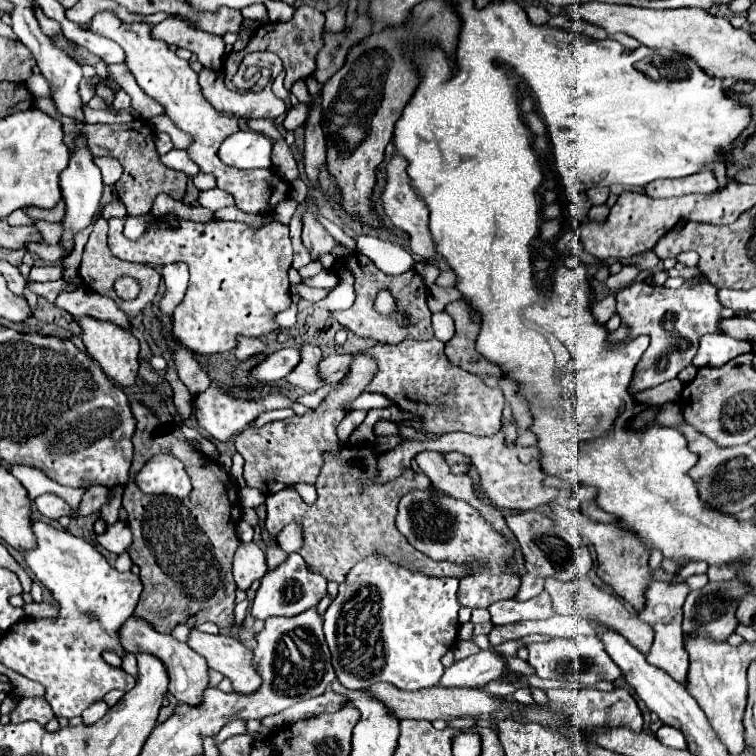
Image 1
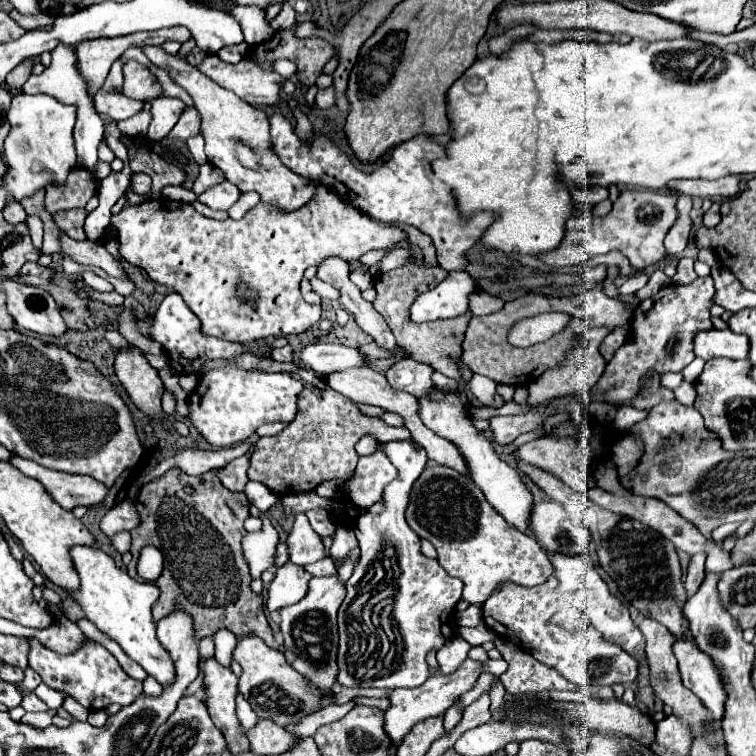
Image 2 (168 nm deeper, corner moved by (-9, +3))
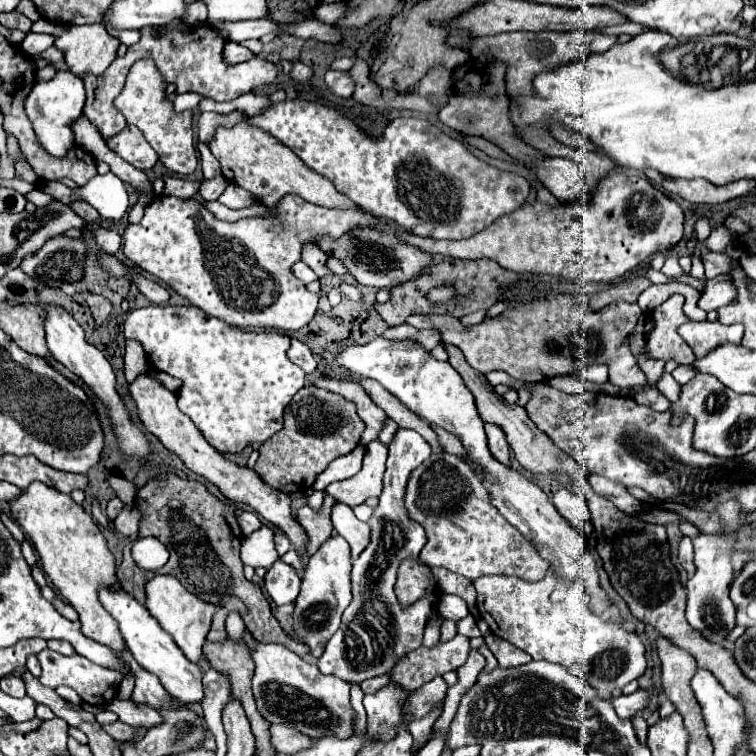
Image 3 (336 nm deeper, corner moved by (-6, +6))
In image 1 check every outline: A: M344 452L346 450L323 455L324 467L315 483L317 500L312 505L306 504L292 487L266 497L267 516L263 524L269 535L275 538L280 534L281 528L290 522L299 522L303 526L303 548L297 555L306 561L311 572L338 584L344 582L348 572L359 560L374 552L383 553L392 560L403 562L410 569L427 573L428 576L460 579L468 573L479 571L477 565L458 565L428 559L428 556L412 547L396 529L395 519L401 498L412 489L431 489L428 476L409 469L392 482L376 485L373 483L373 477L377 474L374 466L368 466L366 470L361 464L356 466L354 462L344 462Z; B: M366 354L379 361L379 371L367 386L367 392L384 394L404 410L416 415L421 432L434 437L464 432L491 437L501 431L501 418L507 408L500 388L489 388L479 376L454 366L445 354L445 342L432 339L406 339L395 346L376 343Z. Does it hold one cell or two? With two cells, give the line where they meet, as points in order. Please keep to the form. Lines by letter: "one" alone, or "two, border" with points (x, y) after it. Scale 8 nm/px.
A: one
B: one

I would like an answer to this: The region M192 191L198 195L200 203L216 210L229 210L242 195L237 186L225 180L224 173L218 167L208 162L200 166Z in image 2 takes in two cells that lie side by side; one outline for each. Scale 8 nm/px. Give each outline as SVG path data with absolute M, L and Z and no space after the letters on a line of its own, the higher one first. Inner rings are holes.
M207 162L203 166L200 166L200 172L194 181L194 185L192 185L192 191L194 191L196 195L200 195L200 193L205 192L207 188L219 185L219 183L222 183L224 180L224 173L222 173L218 167L215 167L215 165Z
M224 180L219 185L207 188L205 192L200 193L198 200L212 209L229 210L241 195L242 191L237 186Z

